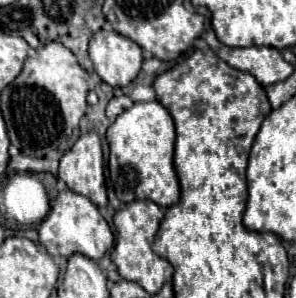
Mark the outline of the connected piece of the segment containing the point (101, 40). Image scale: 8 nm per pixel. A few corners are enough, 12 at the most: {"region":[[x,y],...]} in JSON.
{"region":[[107,21],[90,39],[100,79],[126,87],[142,67],[142,47]]}

